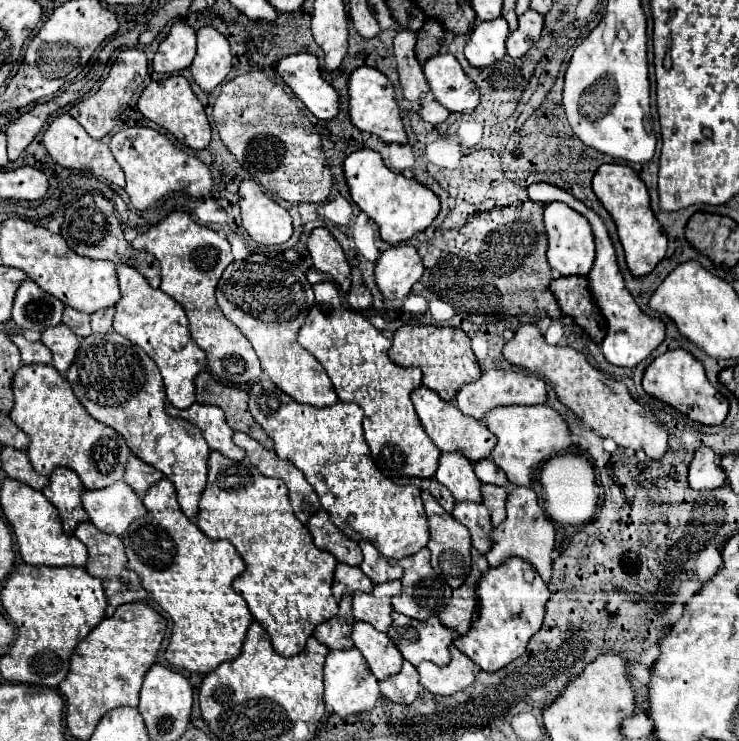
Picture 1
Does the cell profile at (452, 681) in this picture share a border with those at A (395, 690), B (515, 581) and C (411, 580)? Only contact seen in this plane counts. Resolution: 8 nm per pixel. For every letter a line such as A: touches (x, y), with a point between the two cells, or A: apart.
A: touches (418, 676)
B: touches (465, 655)
C: apart

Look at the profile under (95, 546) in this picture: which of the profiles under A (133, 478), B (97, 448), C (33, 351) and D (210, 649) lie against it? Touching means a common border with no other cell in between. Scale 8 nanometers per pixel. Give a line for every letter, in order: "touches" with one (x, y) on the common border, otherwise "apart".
A: apart
B: apart
C: apart
D: touches (132, 569)

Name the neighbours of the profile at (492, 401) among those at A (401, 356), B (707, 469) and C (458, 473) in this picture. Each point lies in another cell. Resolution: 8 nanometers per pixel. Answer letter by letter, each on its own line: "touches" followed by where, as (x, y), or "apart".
A: touches (468, 383)
B: apart
C: apart

